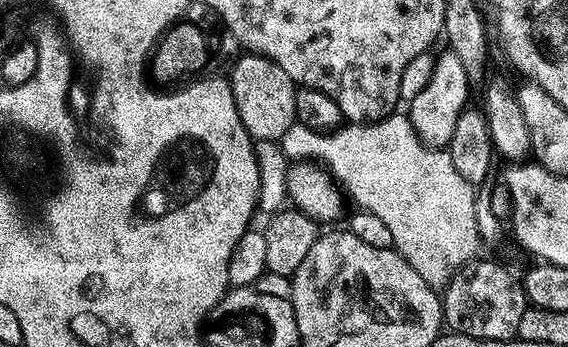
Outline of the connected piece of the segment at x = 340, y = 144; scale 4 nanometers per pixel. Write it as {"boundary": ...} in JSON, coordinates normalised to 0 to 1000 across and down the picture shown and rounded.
{"boundary":[[[694,326],[664,354],[614,354],[585,383],[555,383],[519,352],[493,401],[491,424],[516,464],[532,452],[556,452],[563,461],[592,507],[599,536],[629,571],[630,599],[660,614],[660,625],[678,640],[681,660],[688,660],[695,720],[720,755],[731,787],[738,787],[738,798],[745,798],[755,827],[789,827],[798,790],[842,732],[835,536],[801,499],[801,476],[794,476],[789,432],[761,429],[741,409],[727,380],[718,329]]]}

